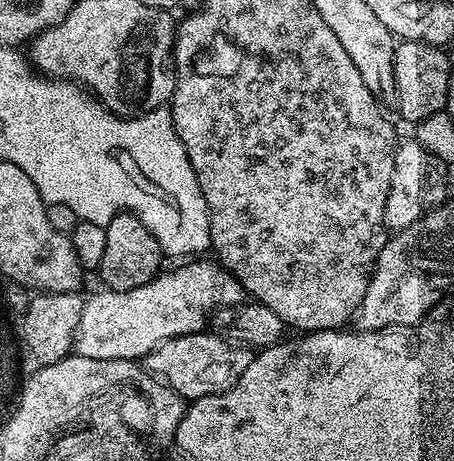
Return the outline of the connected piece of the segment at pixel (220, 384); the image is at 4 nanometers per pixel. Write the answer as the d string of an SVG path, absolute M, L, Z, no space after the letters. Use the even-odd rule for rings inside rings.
M208 332L187 333L162 342L153 353L143 358L145 370L185 399L209 397L234 387L234 383L242 379L242 371L250 367L253 350L231 345L226 338Z

